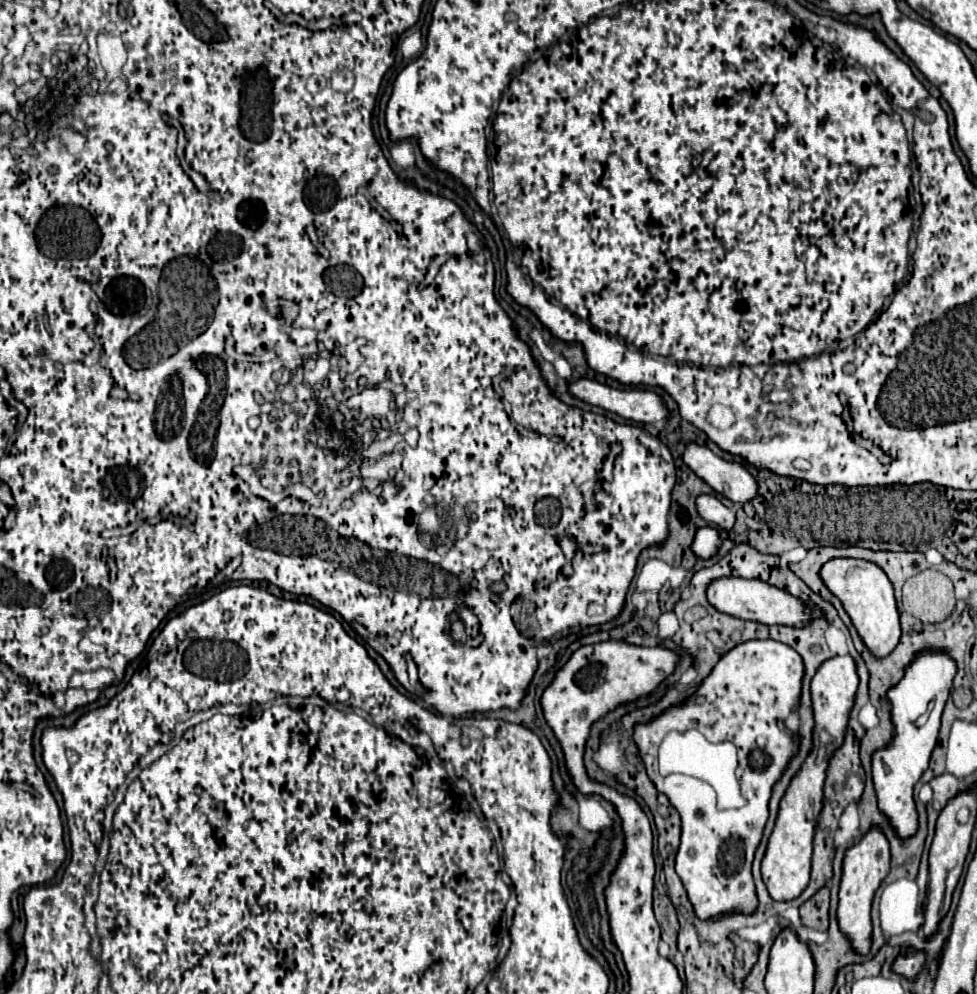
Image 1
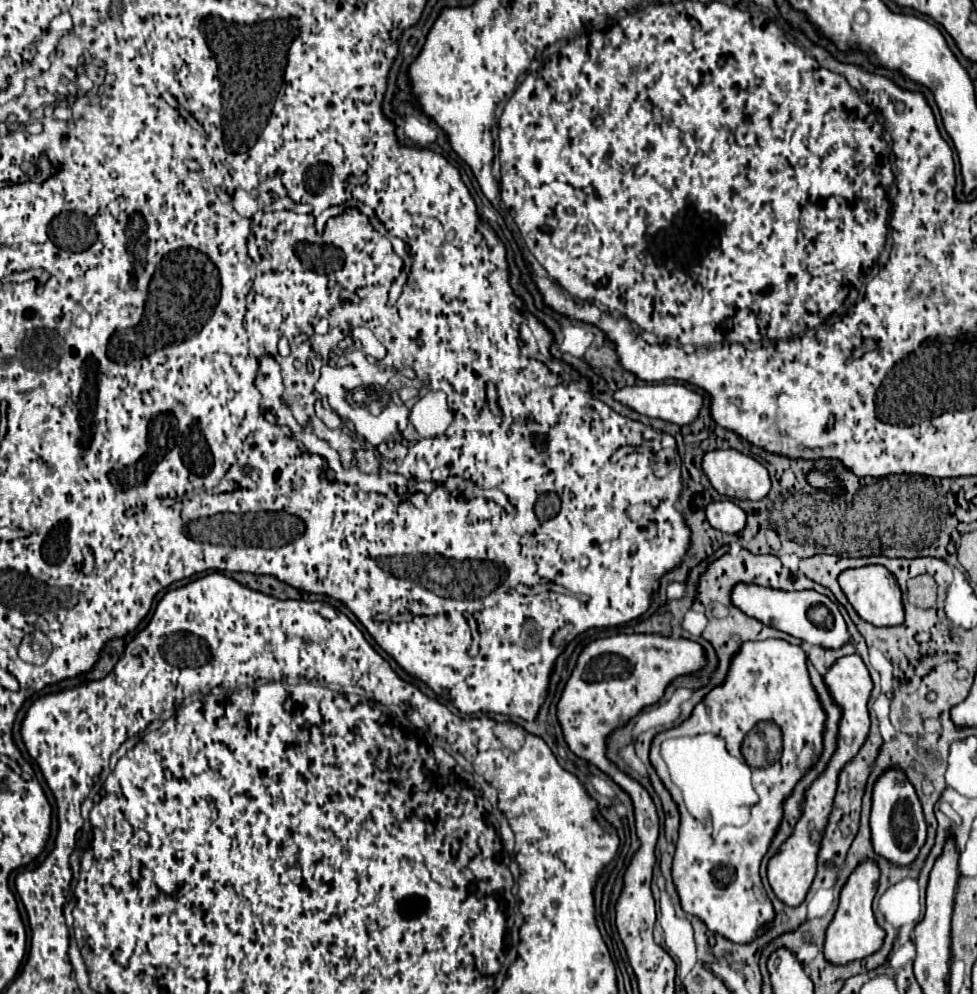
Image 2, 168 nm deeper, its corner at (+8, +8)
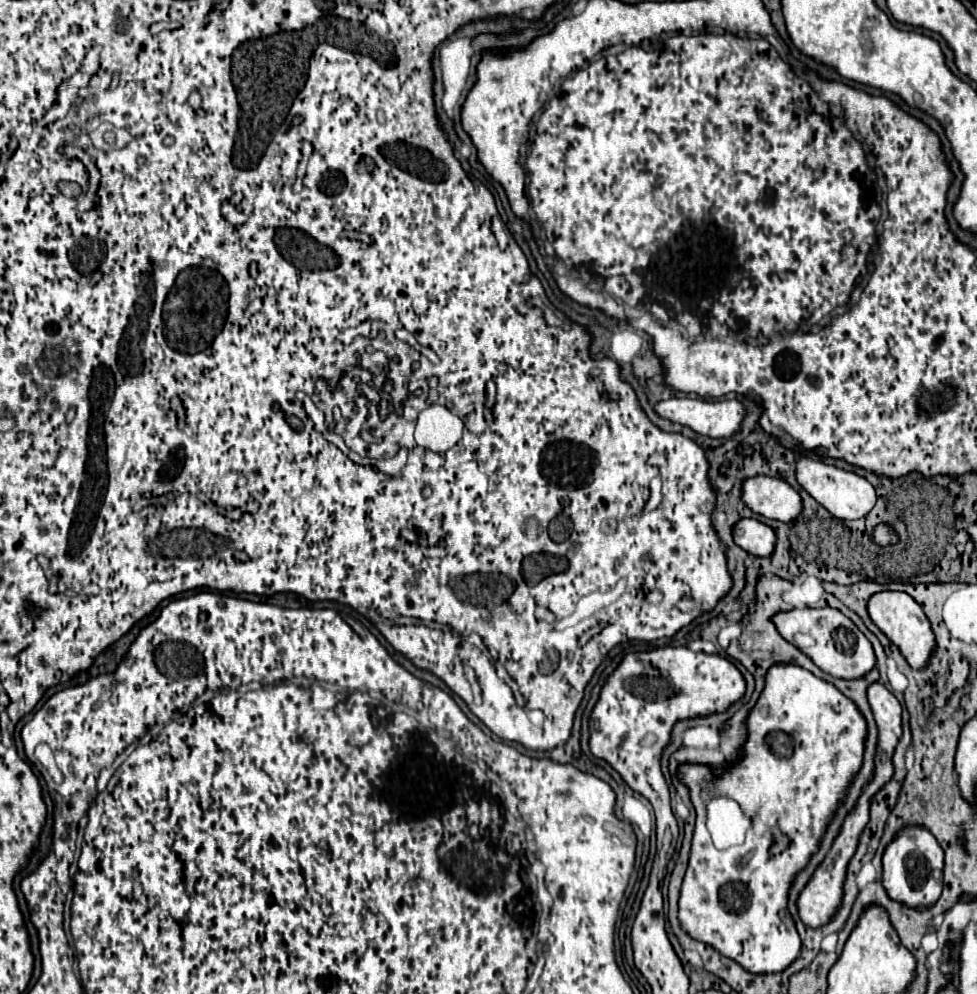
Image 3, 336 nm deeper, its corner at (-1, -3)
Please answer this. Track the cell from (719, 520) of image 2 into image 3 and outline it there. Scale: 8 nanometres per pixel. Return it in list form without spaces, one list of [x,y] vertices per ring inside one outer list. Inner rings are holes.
[[[741,519],[733,525],[733,541],[749,555],[767,557],[775,547],[775,533],[757,519]]]

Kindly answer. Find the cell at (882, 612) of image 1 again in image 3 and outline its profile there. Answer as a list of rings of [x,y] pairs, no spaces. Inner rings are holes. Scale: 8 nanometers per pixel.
[[[879,591],[869,597],[867,611],[871,621],[901,649],[903,657],[909,661],[913,669],[921,669],[927,663],[929,655],[935,649],[935,637],[933,637],[929,619],[925,617],[921,605],[913,601],[913,597],[909,597],[903,591]]]

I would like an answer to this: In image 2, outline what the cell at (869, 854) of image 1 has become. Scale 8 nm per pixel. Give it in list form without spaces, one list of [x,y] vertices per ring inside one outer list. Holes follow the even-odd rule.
[[[866,860],[852,872],[846,886],[842,888],[840,904],[834,914],[834,920],[830,922],[830,926],[826,930],[826,942],[824,942],[824,956],[832,966],[846,966],[846,964],[850,964],[854,960],[862,960],[882,948],[886,932],[876,924],[876,918],[872,912],[872,900],[878,890],[878,876],[880,876],[880,870],[878,870],[876,862]]]

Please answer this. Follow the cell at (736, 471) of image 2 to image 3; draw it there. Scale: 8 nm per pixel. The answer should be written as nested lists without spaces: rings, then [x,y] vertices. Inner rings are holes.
[[[767,475],[749,477],[741,485],[741,499],[753,513],[775,521],[789,523],[801,513],[799,493],[787,481]]]

